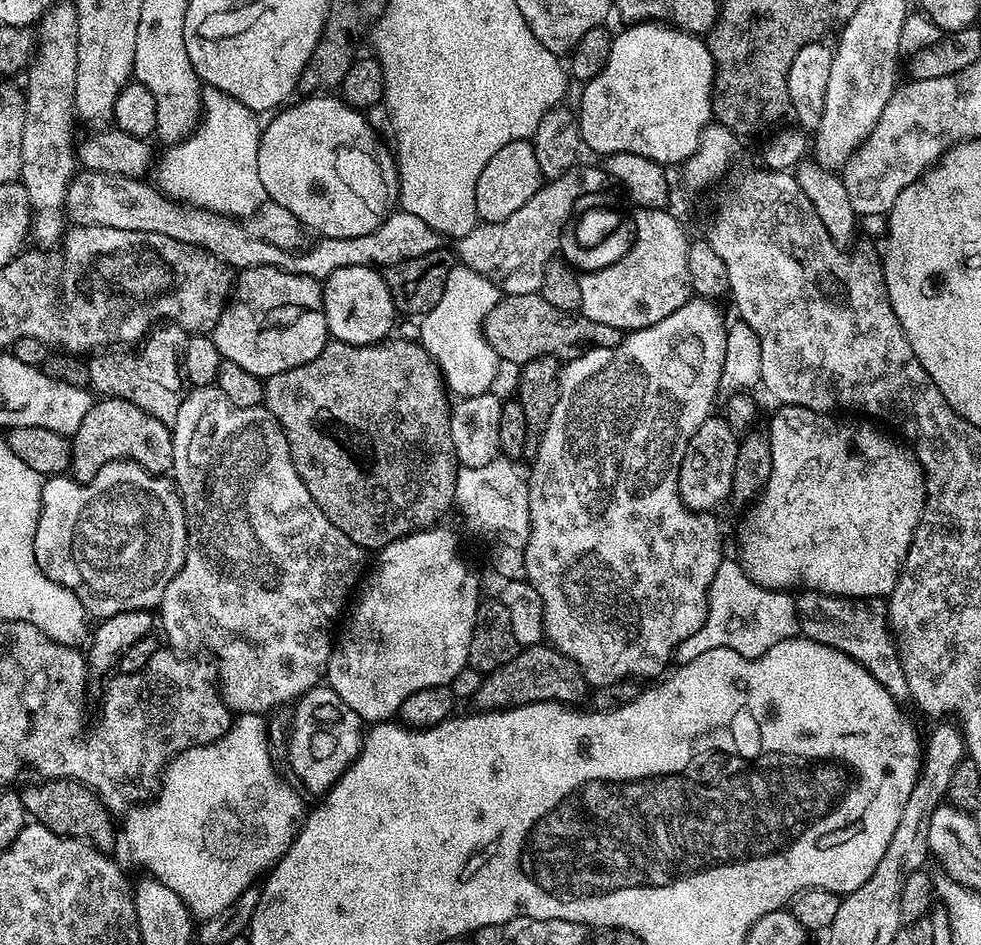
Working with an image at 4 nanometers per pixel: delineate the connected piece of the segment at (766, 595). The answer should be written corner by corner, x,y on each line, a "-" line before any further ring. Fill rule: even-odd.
726,558
714,574
714,582
708,591
708,617
697,632
690,634
686,642
676,648
675,659
680,664
688,664
698,654
706,650
729,648
743,656
753,658
762,655
768,647
795,633
798,628
797,599
784,590
760,588
753,582
743,568
739,559

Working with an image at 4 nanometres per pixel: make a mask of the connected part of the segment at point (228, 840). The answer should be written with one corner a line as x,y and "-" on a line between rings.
242,714
236,719
219,739
185,747
181,756
173,755
160,797
145,808
134,809
124,828
122,824
122,836
128,839
133,858
181,896
196,918
216,918
221,915
219,912
227,913
247,888
253,887
283,858
306,819
303,798
276,773
268,745
268,724
264,721
267,719
260,714

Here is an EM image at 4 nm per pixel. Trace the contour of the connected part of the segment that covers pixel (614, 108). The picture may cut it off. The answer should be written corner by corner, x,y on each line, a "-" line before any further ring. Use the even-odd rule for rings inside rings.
655,22
625,29
613,35
610,58
606,58
602,74
583,85
584,93
578,103
583,147
599,154
636,151
665,166
682,164
697,153
703,128
714,110
714,69
707,43
699,35

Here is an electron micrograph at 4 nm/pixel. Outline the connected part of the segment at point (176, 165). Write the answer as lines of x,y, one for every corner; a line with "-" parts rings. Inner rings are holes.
203,89
202,123
187,139
169,145
164,165
155,179
157,187
180,203
243,218
267,201
262,178
258,178
258,146
261,121
257,113
220,89

